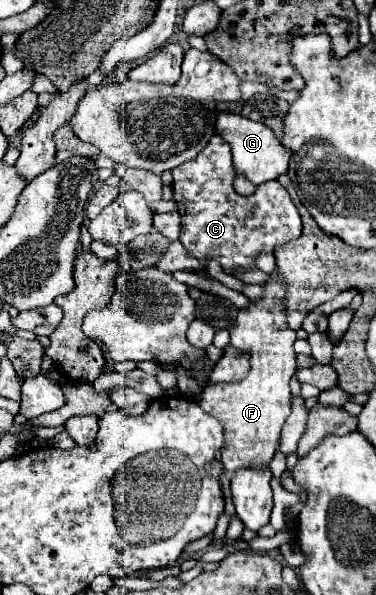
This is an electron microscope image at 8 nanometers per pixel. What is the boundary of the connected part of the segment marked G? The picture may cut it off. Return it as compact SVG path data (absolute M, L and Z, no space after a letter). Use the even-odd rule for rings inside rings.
M220 113L218 121L216 121L216 133L232 147L236 175L246 177L256 187L270 179L278 179L282 173L288 171L288 161L290 161L292 151L286 149L276 139L276 135L270 131L270 127L266 127L264 123L250 121L236 113Z

